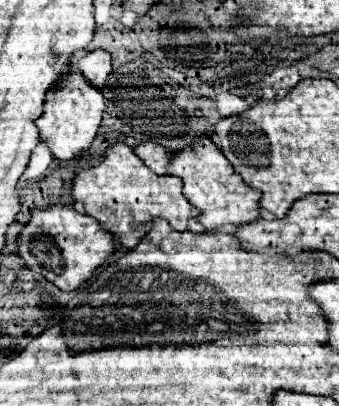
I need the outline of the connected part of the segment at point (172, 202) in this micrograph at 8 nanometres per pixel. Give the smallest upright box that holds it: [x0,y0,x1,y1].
[73,142,199,238]

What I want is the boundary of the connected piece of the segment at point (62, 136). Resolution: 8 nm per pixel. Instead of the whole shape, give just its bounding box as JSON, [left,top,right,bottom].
[35,64,105,160]

